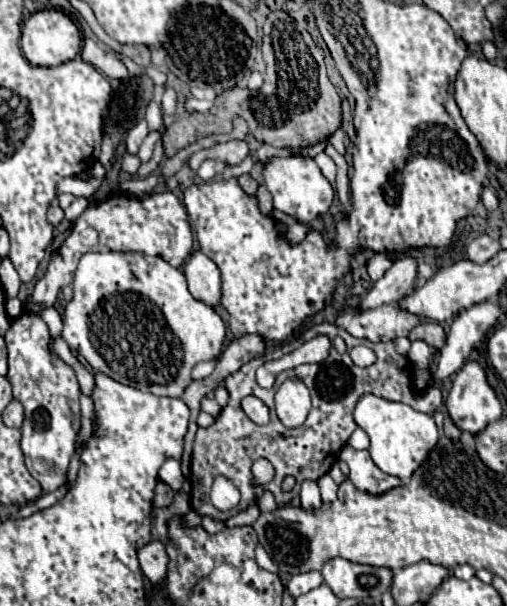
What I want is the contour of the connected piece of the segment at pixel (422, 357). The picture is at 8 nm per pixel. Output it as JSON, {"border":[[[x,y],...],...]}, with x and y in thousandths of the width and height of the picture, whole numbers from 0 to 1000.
{"border":[[[822,561],[822,564],[811,568],[811,578],[807,578],[807,587],[803,591],[815,601],[815,607],[846,607],[850,574],[842,568],[834,568],[830,561]]]}

